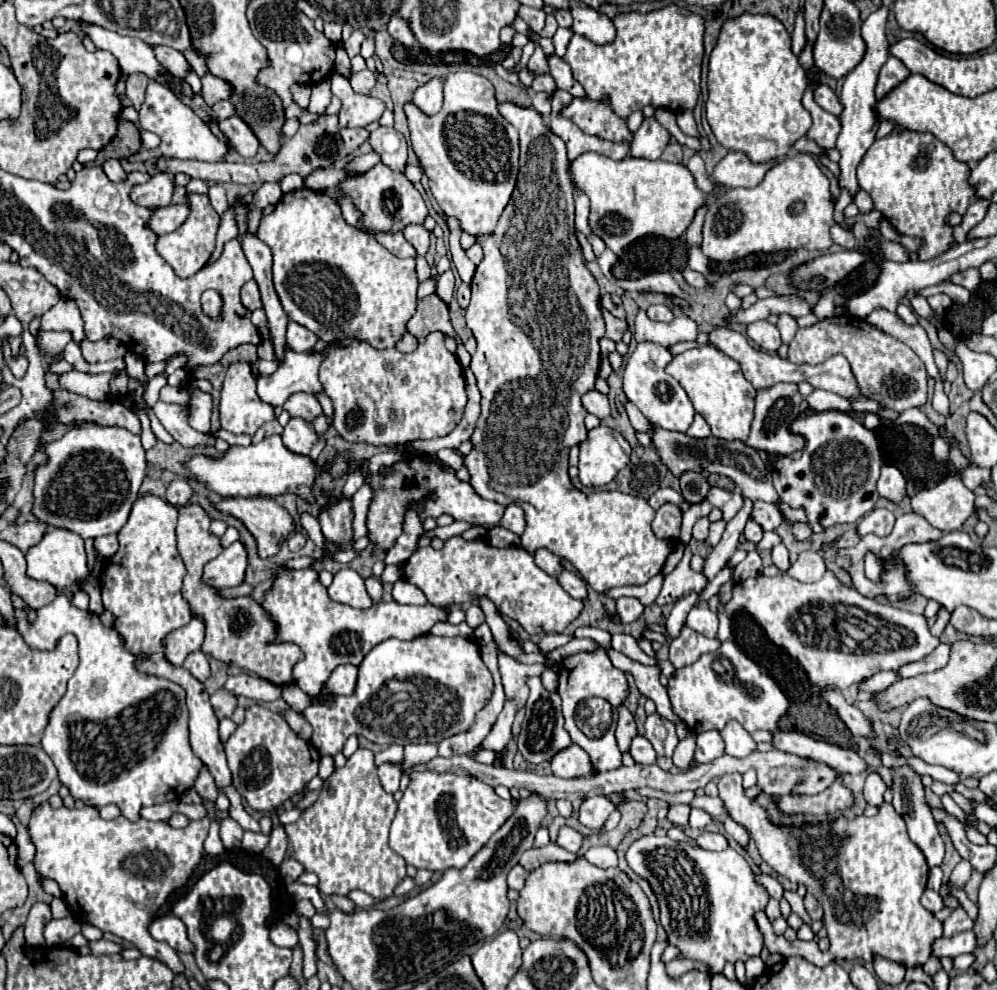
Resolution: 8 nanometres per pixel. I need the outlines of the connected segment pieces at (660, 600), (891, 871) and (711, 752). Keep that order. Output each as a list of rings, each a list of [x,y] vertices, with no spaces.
[[[685,543],[685,551],[683,558],[681,559],[679,565],[675,567],[673,573],[669,573],[665,577],[665,583],[663,583],[663,589],[661,593],[657,595],[655,603],[657,605],[671,605],[675,603],[679,597],[691,593],[691,591],[703,591],[707,581],[705,577],[701,577],[701,573],[693,571],[690,567],[690,561],[692,558],[692,553]]]
[[[741,773],[723,775],[717,781],[719,797],[727,815],[747,829],[763,861],[793,883],[805,885],[823,907],[841,907],[841,917],[849,917],[849,931],[843,931],[845,935],[849,933],[849,937],[833,943],[831,949],[823,953],[811,941],[787,941],[783,935],[777,937],[761,911],[757,913],[757,925],[771,953],[785,957],[799,955],[819,967],[837,957],[871,961],[873,953],[905,967],[917,967],[929,959],[933,941],[941,937],[941,923],[919,903],[927,885],[929,865],[921,849],[909,839],[905,819],[891,803],[883,803],[875,817],[847,819],[839,815],[833,821],[805,823],[803,827],[775,825],[769,821],[769,813],[755,799],[745,795],[741,781]]]
[[[705,731],[697,735],[697,751],[695,761],[697,763],[709,763],[725,753],[725,741],[719,731]]]

